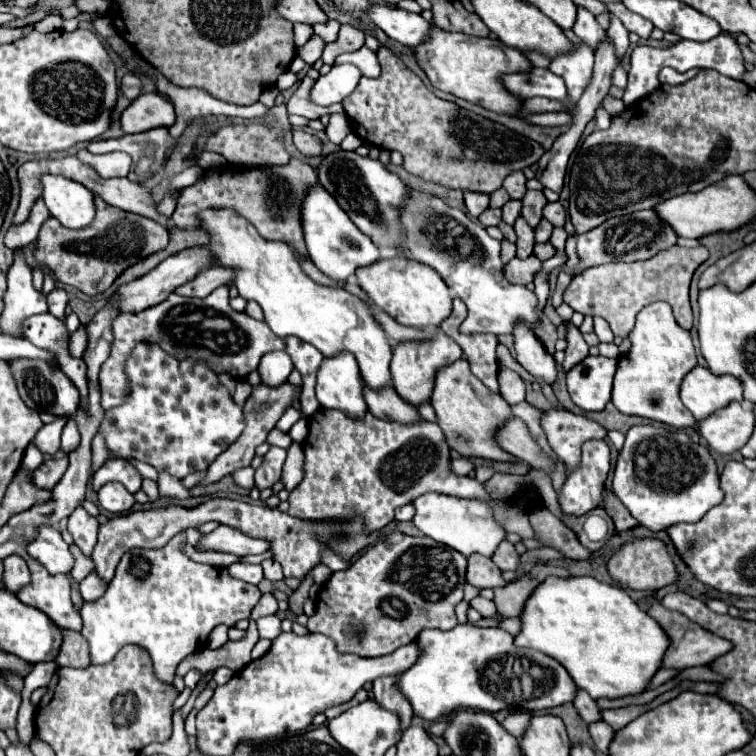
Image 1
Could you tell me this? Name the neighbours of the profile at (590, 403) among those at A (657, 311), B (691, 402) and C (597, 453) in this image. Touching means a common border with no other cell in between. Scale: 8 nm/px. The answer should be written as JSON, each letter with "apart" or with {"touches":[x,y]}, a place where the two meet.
{"A":{"touches":[612,380]},"B":"apart","C":"apart"}

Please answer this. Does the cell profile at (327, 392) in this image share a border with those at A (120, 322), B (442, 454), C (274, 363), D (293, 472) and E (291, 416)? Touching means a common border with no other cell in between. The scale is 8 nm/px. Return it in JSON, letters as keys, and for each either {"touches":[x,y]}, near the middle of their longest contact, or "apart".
{"A":{"touches":[315,383]},"B":{"touches":[344,413]},"C":"apart","D":"apart","E":"apart"}

